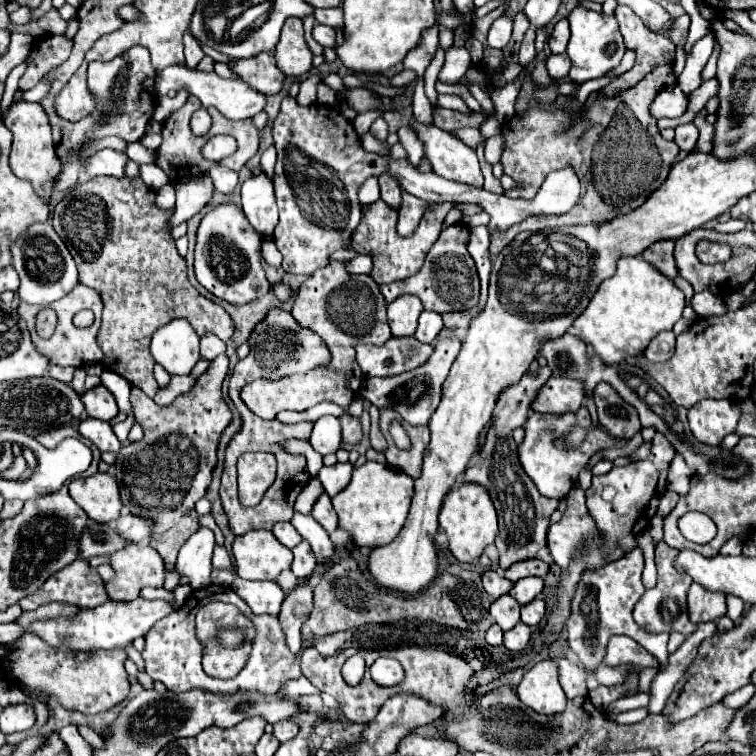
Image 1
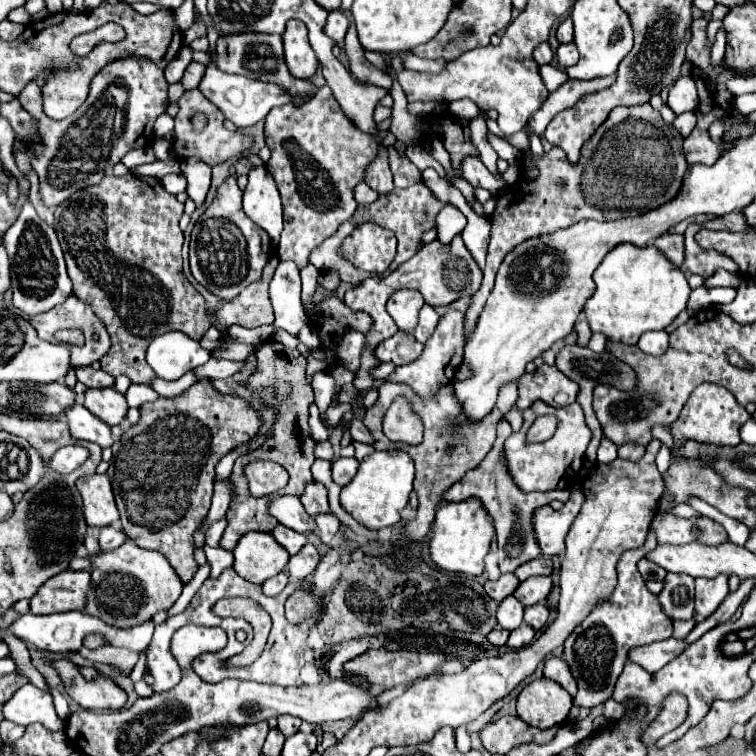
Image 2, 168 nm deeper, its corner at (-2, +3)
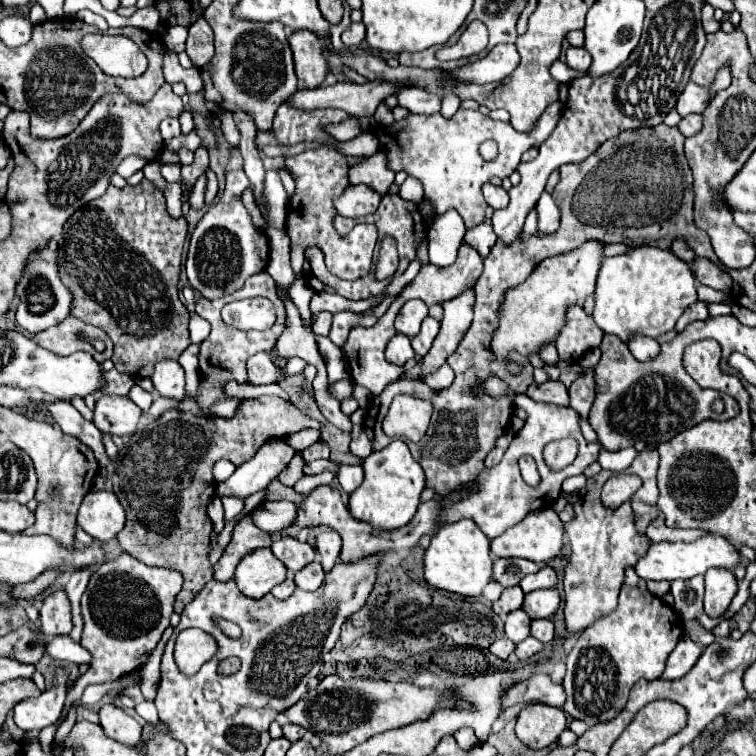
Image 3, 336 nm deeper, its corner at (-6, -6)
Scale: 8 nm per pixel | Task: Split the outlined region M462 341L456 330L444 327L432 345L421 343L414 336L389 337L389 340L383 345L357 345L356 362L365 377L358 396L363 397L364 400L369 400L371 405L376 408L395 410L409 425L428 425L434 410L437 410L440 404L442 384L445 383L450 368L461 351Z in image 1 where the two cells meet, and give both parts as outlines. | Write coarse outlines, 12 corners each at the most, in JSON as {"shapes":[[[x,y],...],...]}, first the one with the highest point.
{"shapes":[[[444,327],[422,366],[365,377],[358,396],[428,425],[461,351]],[[414,336],[357,345],[364,377],[422,366],[433,349]]]}

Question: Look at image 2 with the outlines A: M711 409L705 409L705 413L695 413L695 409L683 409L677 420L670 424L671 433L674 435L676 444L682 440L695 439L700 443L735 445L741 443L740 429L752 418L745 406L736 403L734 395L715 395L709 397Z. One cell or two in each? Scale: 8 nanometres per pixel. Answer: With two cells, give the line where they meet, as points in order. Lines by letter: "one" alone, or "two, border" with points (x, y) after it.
A: one

